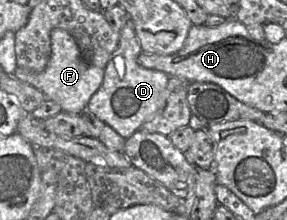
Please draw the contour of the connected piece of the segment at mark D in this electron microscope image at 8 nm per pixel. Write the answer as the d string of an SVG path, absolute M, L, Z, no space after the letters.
M129 18L120 30L118 46L104 68L103 81L86 107L125 139L141 129L143 123L157 112L162 111L167 99L167 82L170 76L166 72L141 66L138 63L141 52L141 45Z

